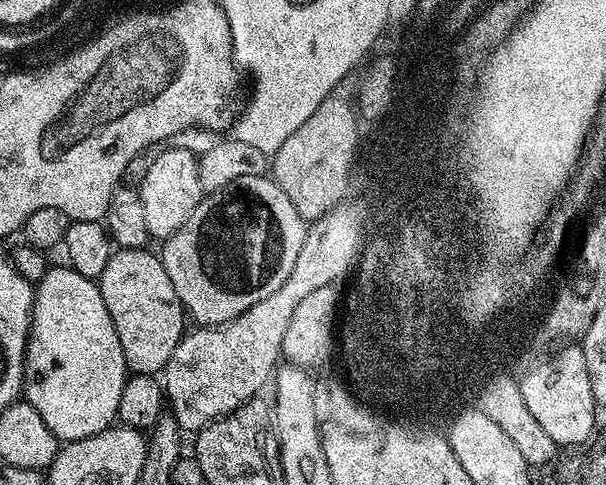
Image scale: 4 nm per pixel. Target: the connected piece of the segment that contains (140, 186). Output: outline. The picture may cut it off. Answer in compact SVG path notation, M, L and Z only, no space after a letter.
M174 144L160 149L157 160L153 160L149 172L145 172L145 180L137 183L137 191L148 235L152 239L167 239L170 234L177 232L177 228L181 228L181 224L185 224L193 208L197 208L200 198L204 197L198 157Z

